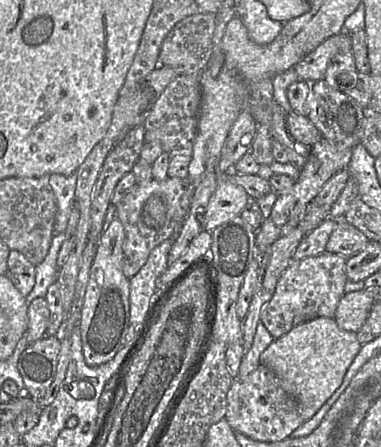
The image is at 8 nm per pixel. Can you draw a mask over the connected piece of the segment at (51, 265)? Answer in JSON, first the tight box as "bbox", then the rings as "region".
{"bbox":[25,230,67,305],"region":[[[67,230],[54,235],[45,259],[36,266],[35,285],[25,297],[27,305],[36,298],[44,298],[49,286],[56,282],[60,269],[57,265],[57,256],[66,238]]]}

